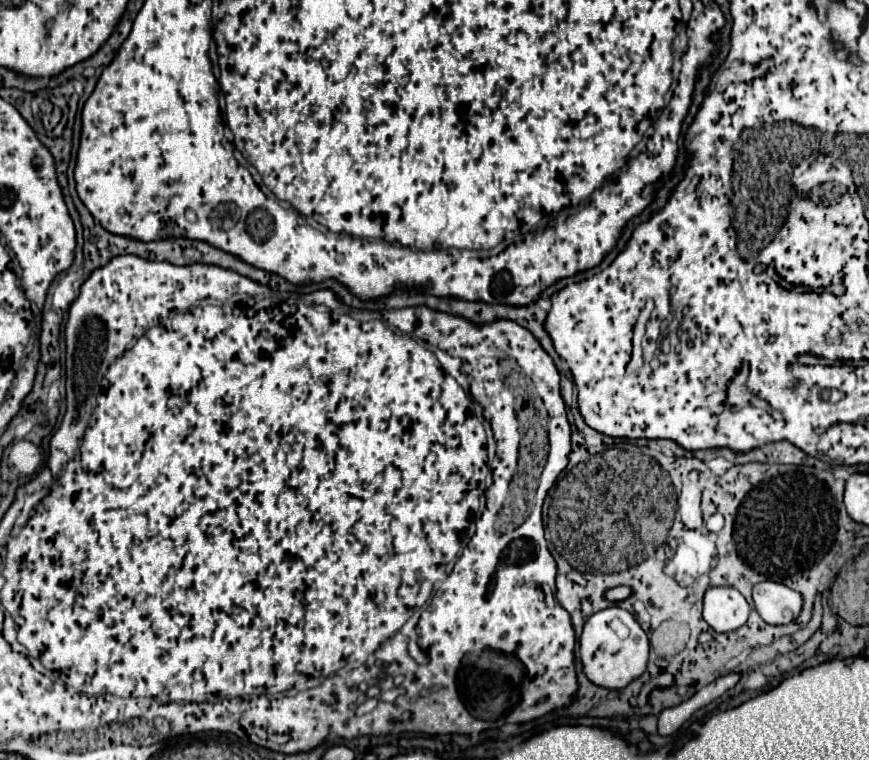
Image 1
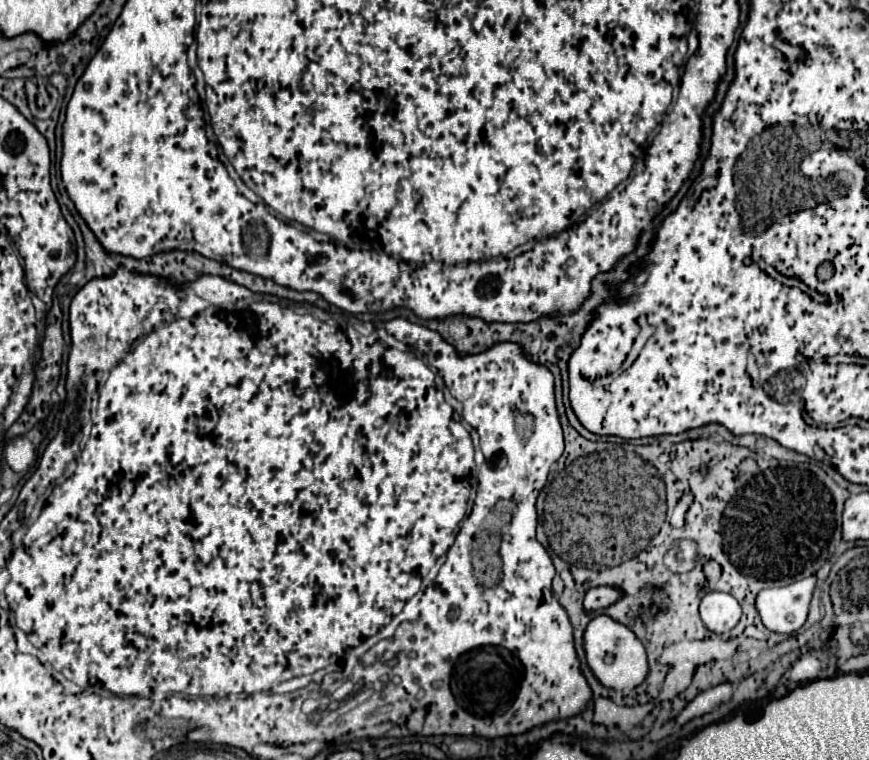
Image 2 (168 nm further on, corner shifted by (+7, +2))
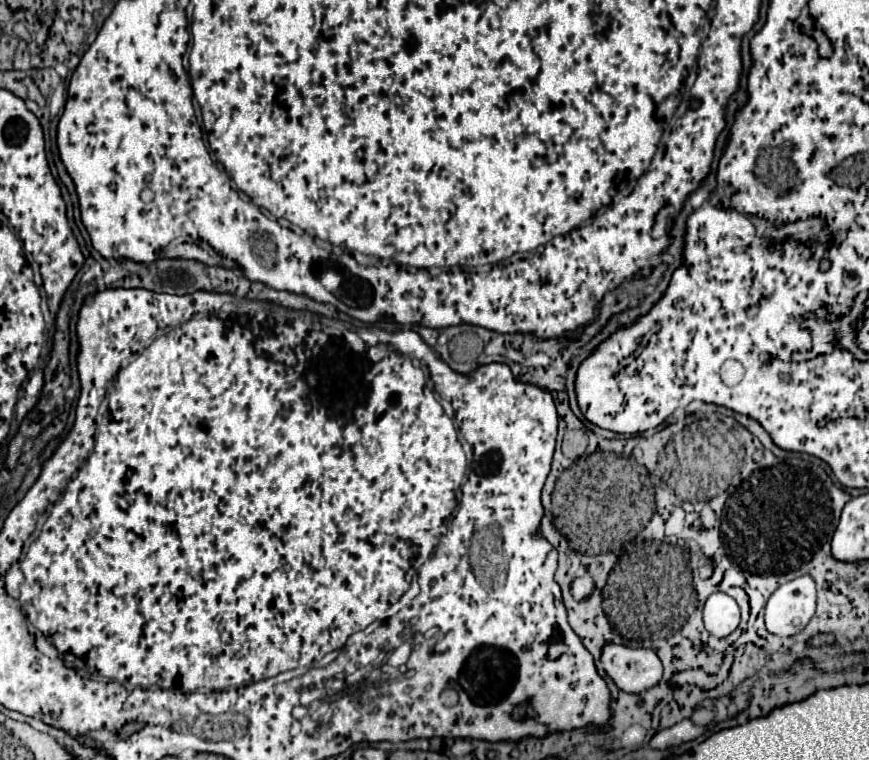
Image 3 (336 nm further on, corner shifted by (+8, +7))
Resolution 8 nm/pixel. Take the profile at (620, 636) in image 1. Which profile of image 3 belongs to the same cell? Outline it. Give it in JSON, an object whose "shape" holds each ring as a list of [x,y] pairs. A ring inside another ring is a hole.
{"shape":[[[606,645],[602,665],[614,683],[626,693],[642,693],[662,679],[662,661],[650,649]]]}

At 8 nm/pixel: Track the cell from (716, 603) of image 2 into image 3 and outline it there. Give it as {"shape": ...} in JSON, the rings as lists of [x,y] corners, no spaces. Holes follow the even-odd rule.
{"shape":[[[712,593],[704,605],[704,627],[714,637],[726,637],[740,625],[738,603],[726,593]]]}

